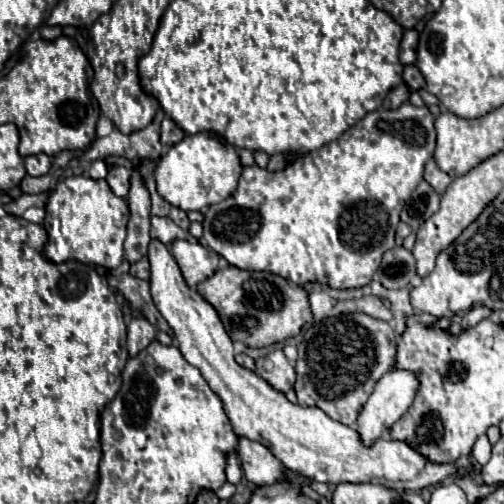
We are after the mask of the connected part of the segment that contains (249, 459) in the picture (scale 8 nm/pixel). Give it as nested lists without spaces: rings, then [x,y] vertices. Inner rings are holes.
[[[240,438],[240,448],[238,448],[240,460],[242,460],[242,470],[244,476],[252,484],[270,484],[278,482],[278,478],[284,476],[284,464],[260,442]]]

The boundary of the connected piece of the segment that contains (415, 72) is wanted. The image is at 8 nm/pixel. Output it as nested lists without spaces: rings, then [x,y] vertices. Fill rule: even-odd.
[[[406,66],[404,68],[404,82],[408,84],[410,90],[420,90],[424,86],[424,78],[416,66]]]

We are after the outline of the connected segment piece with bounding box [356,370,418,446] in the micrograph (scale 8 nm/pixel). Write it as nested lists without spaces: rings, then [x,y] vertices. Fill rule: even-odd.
[[[406,370],[386,372],[378,380],[378,386],[374,388],[374,394],[370,396],[370,400],[366,402],[364,410],[358,416],[358,428],[356,428],[356,432],[360,434],[360,442],[364,446],[372,446],[378,438],[382,438],[382,434],[388,434],[388,430],[392,428],[392,424],[410,408],[410,402],[414,398],[416,388],[418,388],[418,380],[414,378],[414,374],[410,374]]]

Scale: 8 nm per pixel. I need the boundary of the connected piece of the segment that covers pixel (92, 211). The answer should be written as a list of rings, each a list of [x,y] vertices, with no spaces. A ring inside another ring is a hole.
[[[72,176],[62,180],[46,202],[44,228],[48,242],[44,256],[56,264],[78,260],[84,264],[98,264],[104,268],[118,268],[124,258],[124,238],[130,210],[124,198],[118,198],[106,180],[92,180],[88,176]]]

